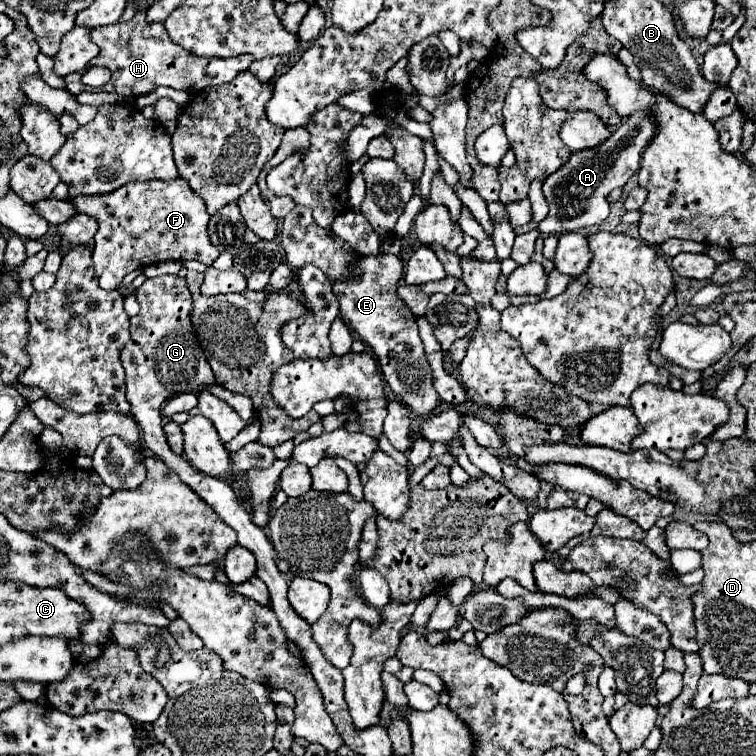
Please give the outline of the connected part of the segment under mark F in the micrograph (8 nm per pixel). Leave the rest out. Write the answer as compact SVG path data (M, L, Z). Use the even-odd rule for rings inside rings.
M182 178L170 182L130 182L112 194L80 196L70 198L70 202L76 206L76 212L88 214L98 222L92 262L104 290L120 288L122 278L142 266L166 260L198 260L210 266L220 254L208 238L206 226L210 216L206 212L206 204L192 194L188 182Z

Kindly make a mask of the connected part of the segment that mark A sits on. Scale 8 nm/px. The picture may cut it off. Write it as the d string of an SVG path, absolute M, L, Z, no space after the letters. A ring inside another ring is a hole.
M640 112L624 120L618 126L618 130L610 134L608 142L600 142L596 150L570 152L568 162L544 180L544 196L548 200L550 212L538 224L538 230L542 234L564 234L584 226L600 224L610 214L608 194L614 188L624 186L626 180L638 172L642 148L650 142L652 136L654 136L654 122L648 114Z

